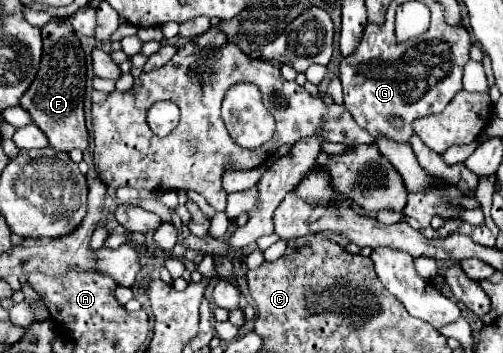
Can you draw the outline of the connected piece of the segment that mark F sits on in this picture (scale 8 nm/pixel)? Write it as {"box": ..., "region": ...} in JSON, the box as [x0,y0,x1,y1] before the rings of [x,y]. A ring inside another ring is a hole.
{"box":[21,18,89,152],"region":[[[53,18],[41,28],[43,34],[43,58],[35,82],[21,98],[21,108],[25,108],[33,122],[45,132],[49,144],[55,150],[71,152],[73,148],[85,150],[89,146],[89,134],[83,116],[83,94],[85,94],[85,54],[81,50],[79,38],[71,28],[67,18]]]}

